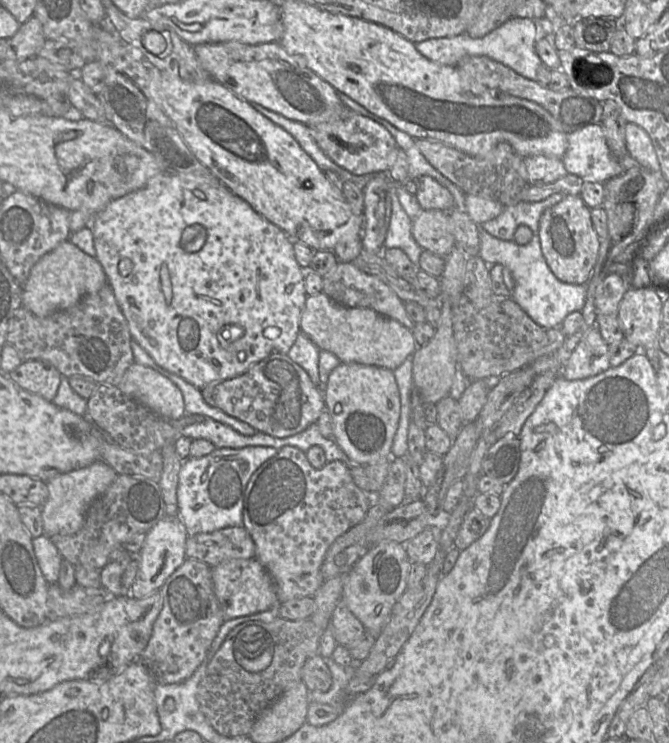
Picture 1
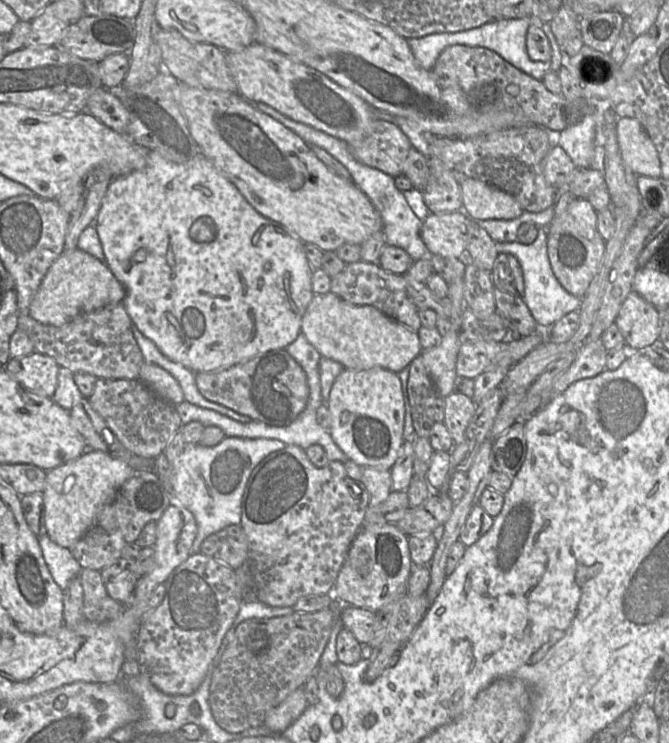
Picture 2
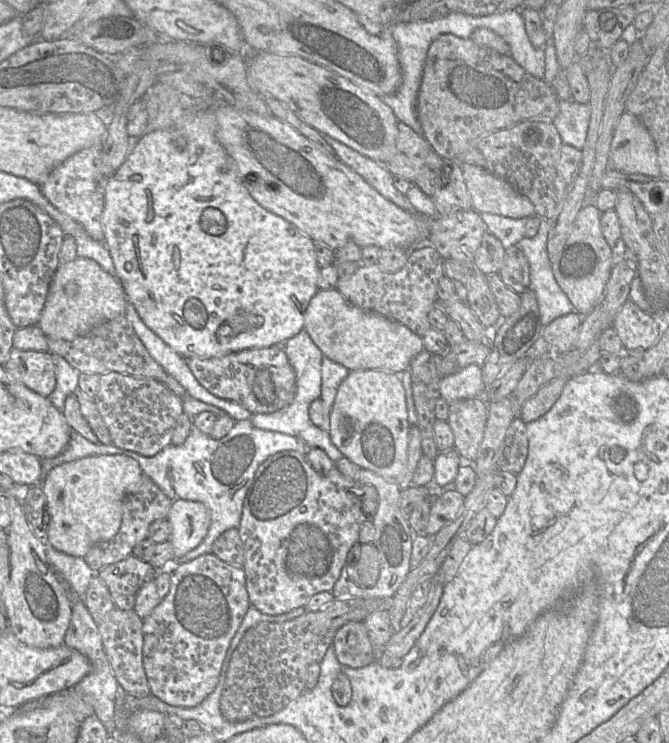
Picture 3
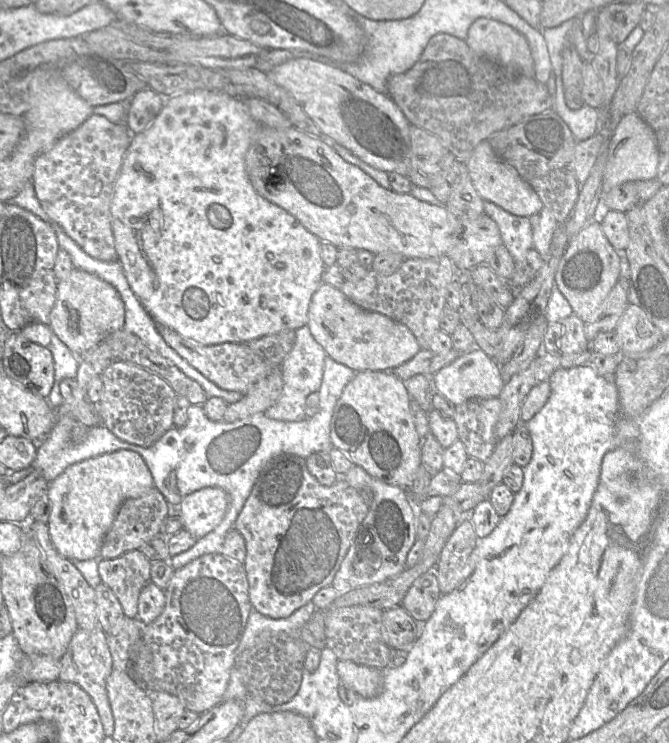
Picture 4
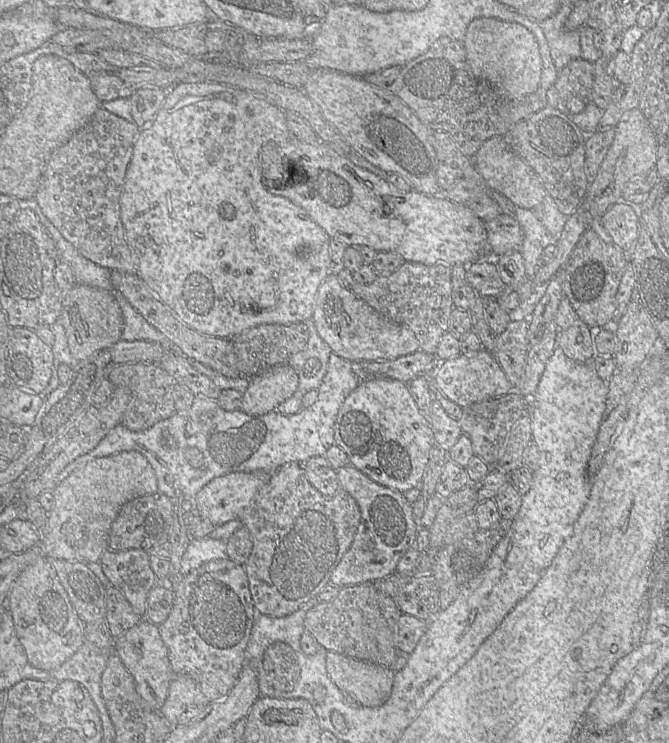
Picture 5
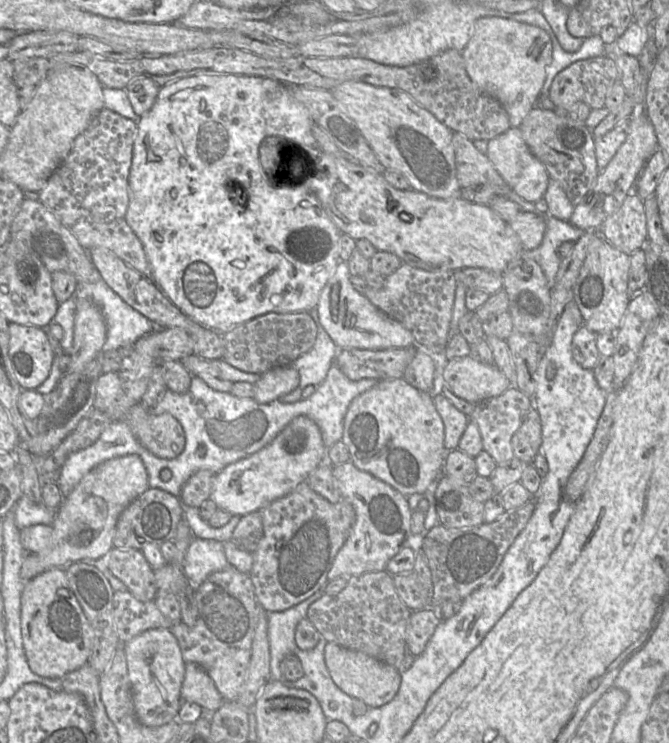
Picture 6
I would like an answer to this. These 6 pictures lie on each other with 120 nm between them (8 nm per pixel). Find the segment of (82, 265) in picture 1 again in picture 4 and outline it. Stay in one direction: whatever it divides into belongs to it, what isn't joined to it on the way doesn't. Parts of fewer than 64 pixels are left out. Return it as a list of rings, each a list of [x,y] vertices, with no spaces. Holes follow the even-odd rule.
[[[75,268],[66,279],[57,282],[56,302],[50,313],[49,326],[79,360],[84,352],[124,325],[125,304],[110,283],[93,273]]]

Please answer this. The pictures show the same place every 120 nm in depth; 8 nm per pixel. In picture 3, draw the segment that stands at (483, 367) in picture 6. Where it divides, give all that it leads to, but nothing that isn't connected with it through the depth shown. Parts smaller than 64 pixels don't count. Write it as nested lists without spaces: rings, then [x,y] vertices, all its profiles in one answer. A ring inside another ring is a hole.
[[[468,365],[461,371],[441,378],[439,390],[448,404],[458,400],[483,396],[487,386],[482,377],[482,366]]]

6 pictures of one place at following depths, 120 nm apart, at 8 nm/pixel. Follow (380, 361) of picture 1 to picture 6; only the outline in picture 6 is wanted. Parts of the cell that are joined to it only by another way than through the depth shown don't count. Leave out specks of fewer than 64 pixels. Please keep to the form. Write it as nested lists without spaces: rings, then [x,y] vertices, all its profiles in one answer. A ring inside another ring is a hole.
[[[339,261],[334,274],[322,289],[317,304],[321,325],[339,349],[357,348],[384,350],[415,346],[412,333],[401,323],[375,307],[350,282],[350,272],[345,261]]]

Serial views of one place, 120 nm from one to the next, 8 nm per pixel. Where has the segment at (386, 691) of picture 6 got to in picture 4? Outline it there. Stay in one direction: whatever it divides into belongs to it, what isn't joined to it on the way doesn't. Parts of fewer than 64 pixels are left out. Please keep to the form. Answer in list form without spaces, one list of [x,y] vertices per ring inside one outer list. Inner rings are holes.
[[[338,659],[337,673],[340,681],[352,689],[358,697],[372,699],[383,690],[381,669]]]

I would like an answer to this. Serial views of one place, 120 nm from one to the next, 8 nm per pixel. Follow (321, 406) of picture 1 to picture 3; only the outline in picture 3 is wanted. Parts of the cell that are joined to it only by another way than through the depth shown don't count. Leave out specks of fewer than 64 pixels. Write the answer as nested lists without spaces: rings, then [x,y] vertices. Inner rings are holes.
[[[282,346],[243,349],[219,357],[185,359],[195,378],[211,394],[236,402],[252,414],[280,411],[295,398],[295,372]]]

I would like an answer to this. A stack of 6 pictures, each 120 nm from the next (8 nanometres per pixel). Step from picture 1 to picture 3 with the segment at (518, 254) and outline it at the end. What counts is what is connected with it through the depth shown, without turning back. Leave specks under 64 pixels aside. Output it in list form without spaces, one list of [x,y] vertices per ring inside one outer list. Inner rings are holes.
[[[539,217],[539,219],[540,226],[536,236],[532,238],[524,237],[517,243],[516,247],[524,253],[528,260],[530,270],[530,290],[536,295],[541,323],[543,328],[545,328],[545,326],[549,325],[556,318],[574,312],[574,306],[560,288],[553,275],[552,265],[547,252],[547,241],[551,227],[551,220],[546,217]]]

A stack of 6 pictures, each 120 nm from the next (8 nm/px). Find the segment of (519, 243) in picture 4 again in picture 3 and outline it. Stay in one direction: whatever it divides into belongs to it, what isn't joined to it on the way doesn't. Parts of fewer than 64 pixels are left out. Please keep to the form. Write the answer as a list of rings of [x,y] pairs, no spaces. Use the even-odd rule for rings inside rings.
[[[490,213],[480,215],[488,232],[500,240],[505,250],[516,246],[525,237],[525,226],[529,218],[513,219]]]

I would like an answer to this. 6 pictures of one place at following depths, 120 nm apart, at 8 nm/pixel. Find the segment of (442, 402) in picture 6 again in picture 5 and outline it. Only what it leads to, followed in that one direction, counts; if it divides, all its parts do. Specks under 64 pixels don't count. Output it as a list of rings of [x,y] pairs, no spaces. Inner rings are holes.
[[[434,399],[430,409],[430,422],[436,445],[448,453],[462,434],[458,420],[449,416],[441,404]]]

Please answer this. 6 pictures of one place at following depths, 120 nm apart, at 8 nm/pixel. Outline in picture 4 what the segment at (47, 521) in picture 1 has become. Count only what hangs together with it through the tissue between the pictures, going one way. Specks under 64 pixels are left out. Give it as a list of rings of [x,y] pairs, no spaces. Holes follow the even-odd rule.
[[[118,450],[68,466],[49,483],[51,512],[47,522],[55,549],[69,560],[99,559],[104,537],[123,502],[138,498],[154,488],[151,472],[140,454]]]

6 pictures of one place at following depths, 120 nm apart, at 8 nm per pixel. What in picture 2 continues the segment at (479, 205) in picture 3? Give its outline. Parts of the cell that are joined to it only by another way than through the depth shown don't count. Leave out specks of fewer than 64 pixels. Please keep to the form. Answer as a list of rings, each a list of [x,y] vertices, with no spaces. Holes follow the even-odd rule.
[[[467,178],[461,188],[463,205],[475,221],[511,220],[524,212],[511,195],[483,181]]]

